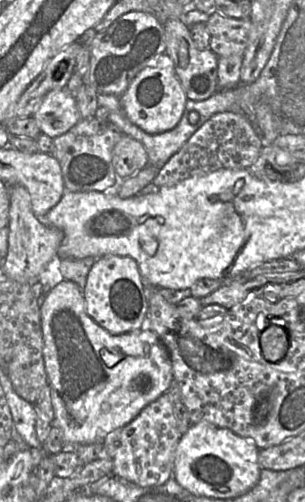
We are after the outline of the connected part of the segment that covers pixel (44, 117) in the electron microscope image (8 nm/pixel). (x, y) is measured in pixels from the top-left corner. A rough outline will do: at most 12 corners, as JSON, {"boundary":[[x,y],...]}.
{"boundary":[[67,89],[47,93],[32,116],[52,139],[81,120]]}

